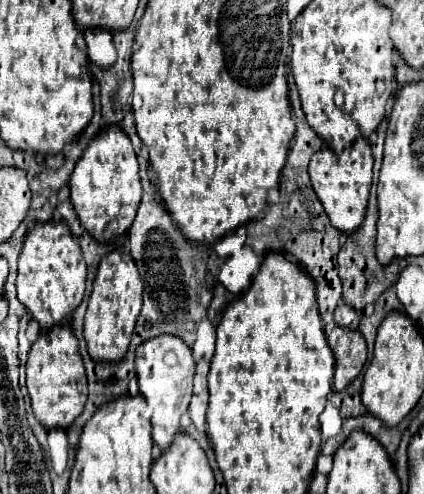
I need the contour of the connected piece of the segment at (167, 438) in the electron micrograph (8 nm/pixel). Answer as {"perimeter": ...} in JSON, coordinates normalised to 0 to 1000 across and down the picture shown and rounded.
{"perimeter":[[[375,678],[375,686],[351,686],[337,702],[323,702],[318,723],[328,796],[342,804],[347,820],[361,832],[361,893],[389,913],[408,897],[408,885],[422,877],[427,840],[441,832],[450,812],[450,783],[460,759],[460,731],[450,706],[432,686],[413,686],[408,678]]]}

